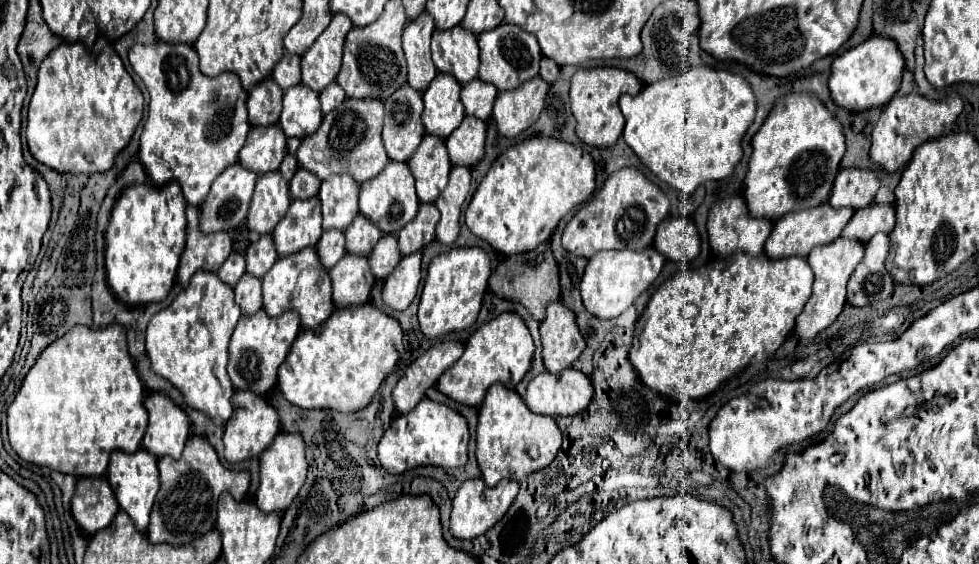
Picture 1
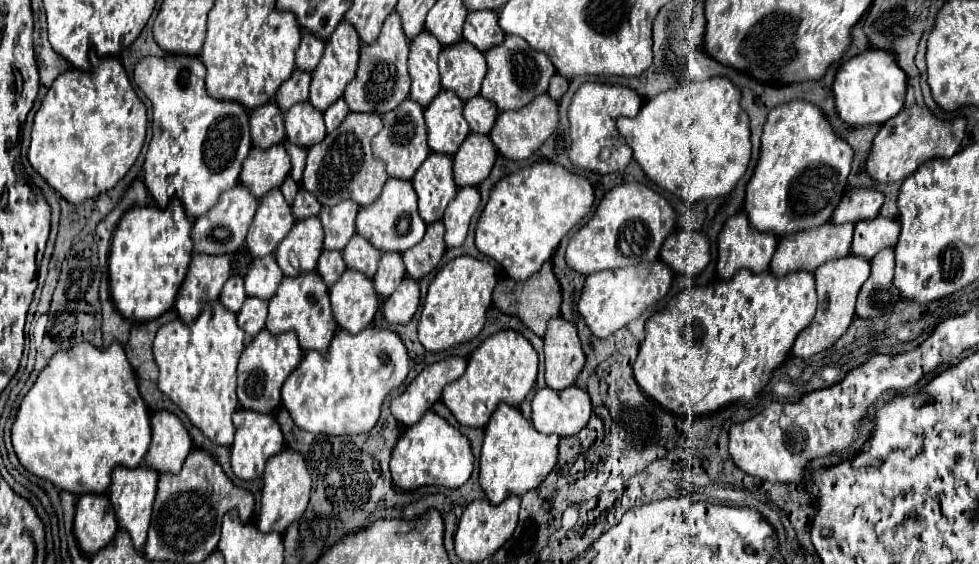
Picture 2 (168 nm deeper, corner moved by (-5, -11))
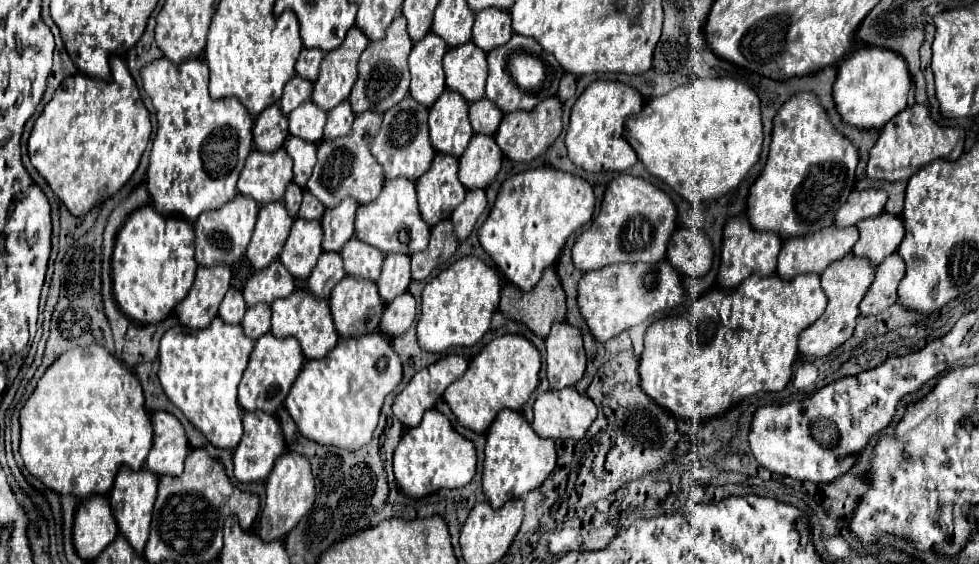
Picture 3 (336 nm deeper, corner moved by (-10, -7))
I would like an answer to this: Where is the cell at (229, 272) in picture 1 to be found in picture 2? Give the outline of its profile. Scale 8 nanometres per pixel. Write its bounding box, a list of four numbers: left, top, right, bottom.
[220,276,246,312]

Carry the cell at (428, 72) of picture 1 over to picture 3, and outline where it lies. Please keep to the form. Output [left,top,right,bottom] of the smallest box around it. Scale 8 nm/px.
[409,32,447,106]

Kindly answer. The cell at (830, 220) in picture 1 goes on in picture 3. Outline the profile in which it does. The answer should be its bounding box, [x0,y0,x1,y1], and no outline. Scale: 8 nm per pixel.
[777,226,859,280]

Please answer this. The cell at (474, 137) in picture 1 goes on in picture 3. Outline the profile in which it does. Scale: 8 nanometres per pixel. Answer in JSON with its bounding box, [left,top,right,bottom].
[459,134,503,190]

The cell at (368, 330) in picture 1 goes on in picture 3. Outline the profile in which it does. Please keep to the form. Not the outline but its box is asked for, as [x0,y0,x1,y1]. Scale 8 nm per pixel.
[285,334,401,450]

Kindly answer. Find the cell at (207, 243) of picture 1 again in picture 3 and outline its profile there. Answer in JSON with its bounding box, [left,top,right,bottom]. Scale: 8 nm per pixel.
[175,266,231,328]

